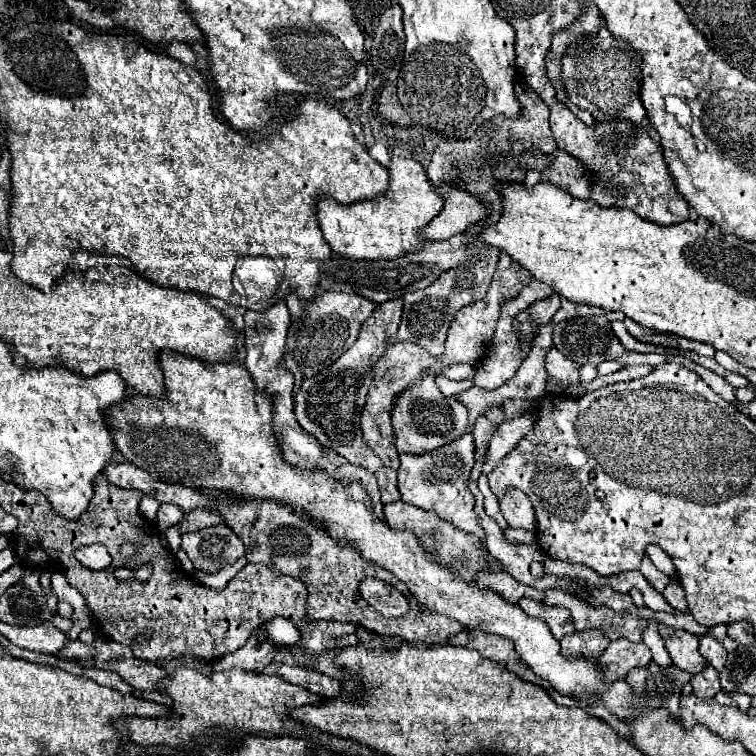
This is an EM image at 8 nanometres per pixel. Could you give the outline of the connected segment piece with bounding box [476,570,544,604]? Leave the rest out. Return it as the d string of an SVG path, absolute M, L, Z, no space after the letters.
M506 570L500 572L484 572L478 576L476 584L480 584L480 588L490 588L496 594L500 594L504 600L516 604L520 598L534 598L544 602L544 592L530 588L518 580L514 580Z

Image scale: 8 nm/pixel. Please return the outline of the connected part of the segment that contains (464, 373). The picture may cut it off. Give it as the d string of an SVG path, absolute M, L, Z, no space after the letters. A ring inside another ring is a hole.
M452 364L442 374L448 376L450 380L466 380L466 378L472 378L476 372L470 364Z

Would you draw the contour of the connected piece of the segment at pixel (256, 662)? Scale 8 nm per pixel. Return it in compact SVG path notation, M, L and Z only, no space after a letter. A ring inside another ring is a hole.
M260 626L260 628L256 628L250 634L250 638L248 638L243 648L234 652L234 658L220 658L216 662L216 668L214 670L224 670L224 668L238 666L238 668L248 670L248 672L260 672L268 662L274 660L276 652L278 652L278 648L266 640L264 630Z

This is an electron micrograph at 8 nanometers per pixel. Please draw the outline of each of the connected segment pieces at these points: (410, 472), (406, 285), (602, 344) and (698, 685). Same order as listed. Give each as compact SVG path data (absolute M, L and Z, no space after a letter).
M464 434L462 438L448 442L434 452L424 452L420 456L400 454L398 468L398 492L402 502L414 504L424 510L432 510L444 520L456 524L456 528L478 536L482 542L486 540L484 530L476 522L474 514L474 496L468 490L470 470L474 466L474 438L472 434Z
M456 234L444 242L426 242L420 252L408 252L394 260L350 260L332 254L328 262L320 266L318 290L320 292L354 292L360 294L374 304L382 304L386 300L402 298L402 294L424 290L430 286L442 272L456 268L462 262L468 262L472 256L464 244L464 234Z
M586 316L584 318L572 318L572 320L564 320L560 324L554 326L554 348L560 350L564 356L568 356L570 360L576 360L578 364L586 364L586 362L592 362L592 364L600 364L604 360L616 360L616 362L622 362L624 366L626 364L664 364L664 362L676 362L676 364L682 364L686 368L690 368L692 372L696 372L718 396L722 396L724 400L730 400L732 404L736 404L736 398L734 398L734 388L724 380L720 378L718 374L710 372L708 368L700 366L700 364L694 364L692 360L688 358L682 358L682 356L664 356L664 354L638 354L638 352L630 352L626 350L620 340L612 334L610 330L610 322L604 318L604 316Z
M708 664L702 672L694 674L694 676L690 678L690 684L692 684L692 688L694 688L692 694L698 696L698 698L702 698L702 700L712 700L712 698L720 692L718 672L716 672L716 668L712 668L710 664Z

